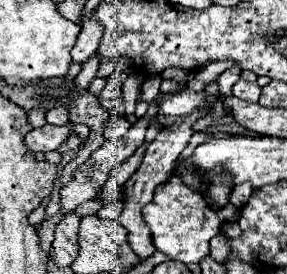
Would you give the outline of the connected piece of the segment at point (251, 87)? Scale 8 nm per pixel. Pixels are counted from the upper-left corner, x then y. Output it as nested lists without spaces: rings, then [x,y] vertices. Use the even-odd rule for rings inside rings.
[[[239,79],[239,81],[233,85],[231,93],[233,93],[235,97],[239,97],[239,99],[245,99],[245,101],[257,101],[261,89],[259,89],[257,83],[247,83],[247,81]]]

